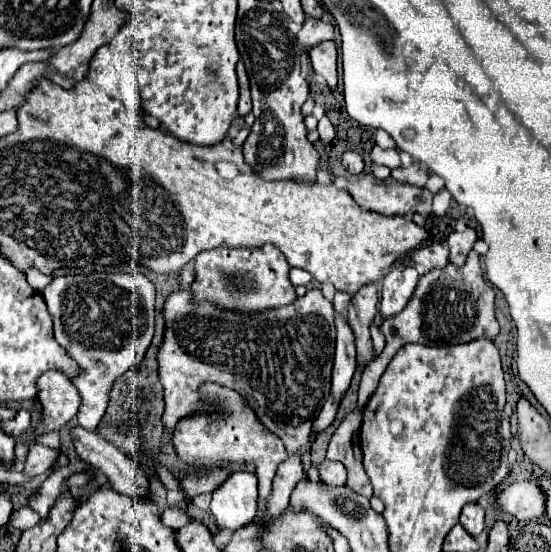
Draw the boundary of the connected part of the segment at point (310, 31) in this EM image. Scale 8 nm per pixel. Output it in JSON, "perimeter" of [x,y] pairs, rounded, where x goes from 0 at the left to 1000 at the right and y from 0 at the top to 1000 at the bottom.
{"perimeter":[[[555,33],[548,54],[541,58],[541,76],[552,87],[566,87],[588,72],[603,72],[606,69],[606,47],[599,40],[588,36],[574,36],[574,33]]]}

